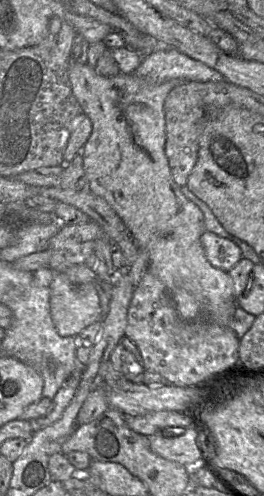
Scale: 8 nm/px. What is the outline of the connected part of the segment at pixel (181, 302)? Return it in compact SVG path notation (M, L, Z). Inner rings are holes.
M71 63L69 80L73 95L84 115L92 122L92 132L80 152L87 180L86 188L107 201L128 228L137 247L147 251L148 271L163 282L183 320L215 321L230 326L237 306L232 278L228 272L212 266L208 261L201 244L203 214L174 181L165 153L164 103L170 91L183 82L175 79L151 82L134 72L120 72L116 76L105 77L97 74L87 63Z

